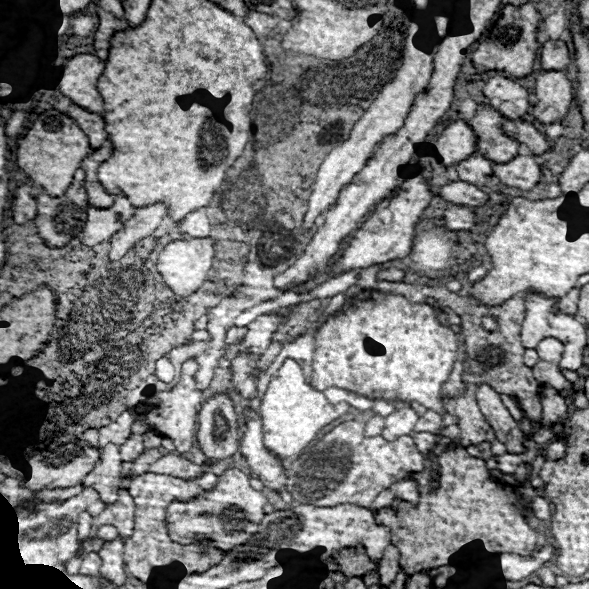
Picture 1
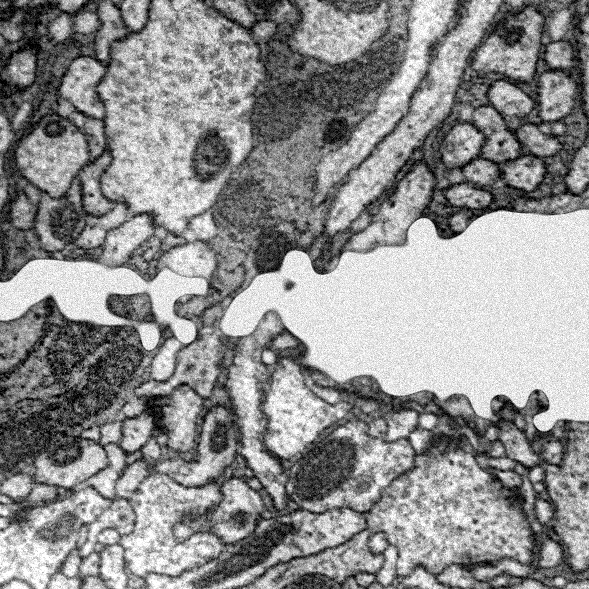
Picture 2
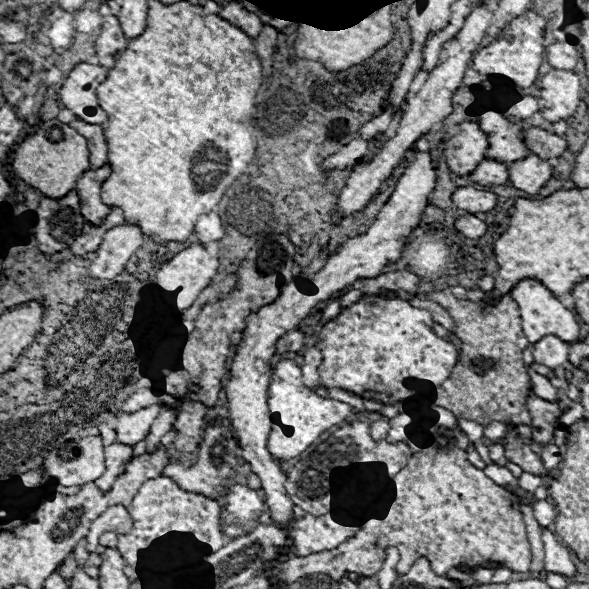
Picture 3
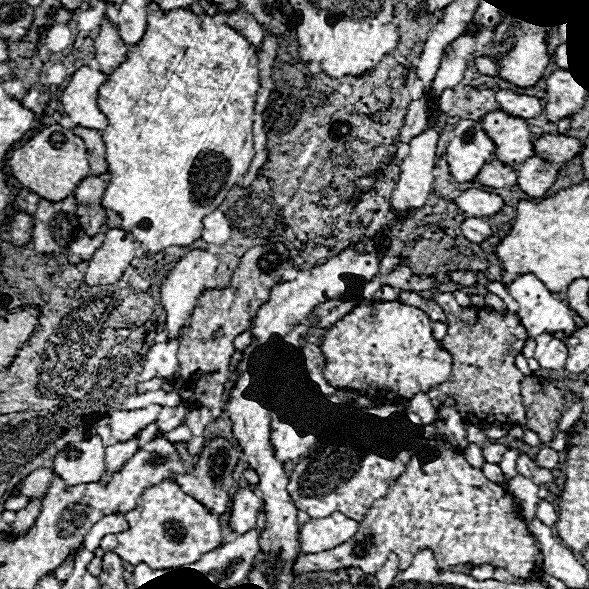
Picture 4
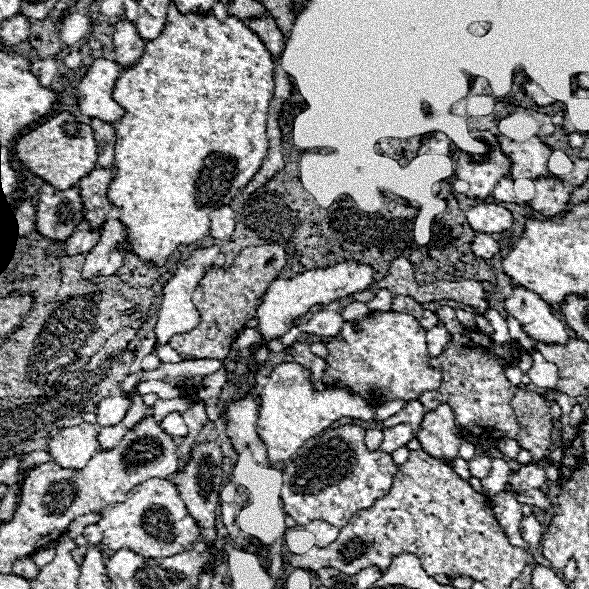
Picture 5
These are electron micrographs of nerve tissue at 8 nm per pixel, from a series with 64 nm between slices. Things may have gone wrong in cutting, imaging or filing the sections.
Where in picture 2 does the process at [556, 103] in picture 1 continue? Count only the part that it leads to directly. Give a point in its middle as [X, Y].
[556, 90]

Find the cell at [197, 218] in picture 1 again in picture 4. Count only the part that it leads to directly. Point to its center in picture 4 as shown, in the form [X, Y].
[216, 229]

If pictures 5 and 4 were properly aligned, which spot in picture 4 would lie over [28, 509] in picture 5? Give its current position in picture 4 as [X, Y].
[43, 527]

